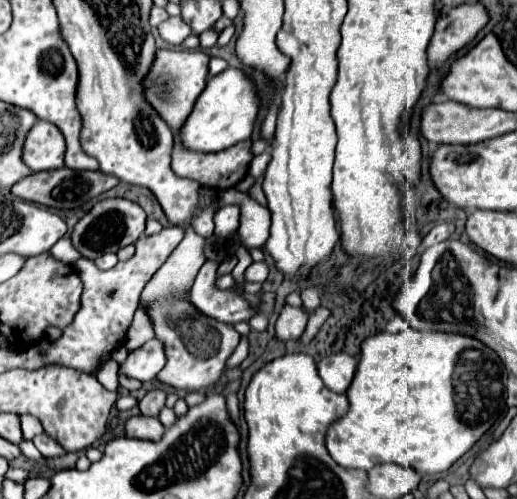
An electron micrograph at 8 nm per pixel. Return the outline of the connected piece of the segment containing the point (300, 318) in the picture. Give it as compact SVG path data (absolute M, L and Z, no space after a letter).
M285 305L275 323L275 339L277 341L299 339L301 333L305 331L305 325L307 325L307 315L305 315L303 307L297 309L297 307Z

